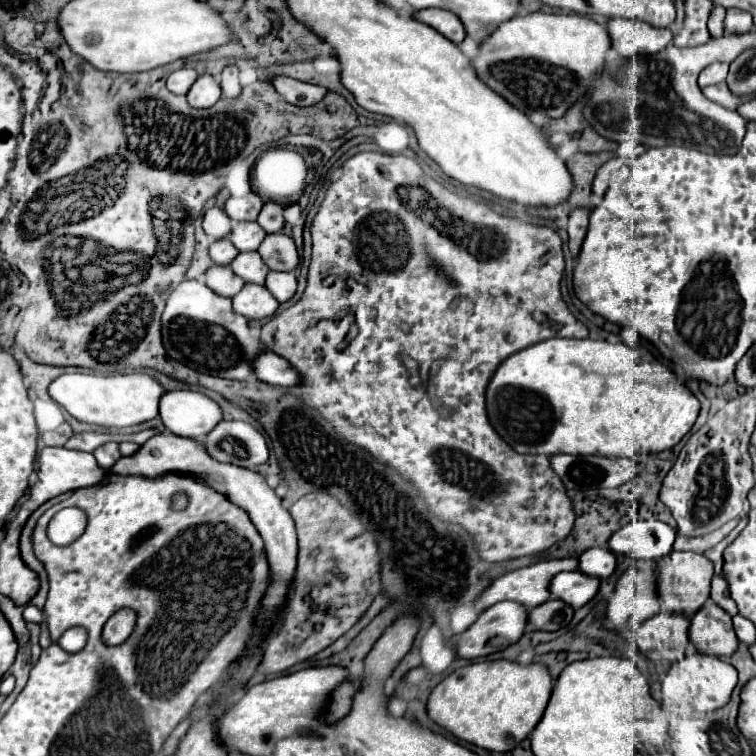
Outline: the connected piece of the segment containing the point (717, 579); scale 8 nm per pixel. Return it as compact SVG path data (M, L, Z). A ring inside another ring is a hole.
M715 575L715 577L713 577L711 599L713 599L721 609L725 609L731 617L737 615L737 605L735 605L735 601L731 599L731 595L729 595L729 591L727 591L727 583L725 583L725 579L723 579L721 575Z

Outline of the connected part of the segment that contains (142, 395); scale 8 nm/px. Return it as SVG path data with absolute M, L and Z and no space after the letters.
M145 373L129 375L61 375L49 385L49 395L63 405L75 419L101 425L101 427L129 427L139 425L159 415L159 399L163 397L163 385Z

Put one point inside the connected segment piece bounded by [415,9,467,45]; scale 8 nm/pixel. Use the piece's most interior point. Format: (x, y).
(445, 22)

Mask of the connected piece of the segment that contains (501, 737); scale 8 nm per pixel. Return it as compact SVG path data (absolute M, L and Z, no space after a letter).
M501 659L501 661L483 661L483 663L473 663L467 667L457 669L449 677L445 677L429 695L427 703L427 715L431 717L433 723L449 731L453 737L467 741L471 745L477 745L487 751L495 753L509 753L515 749L523 739L529 737L529 733L535 729L539 723L547 701L551 697L553 681L545 665L541 663L531 663L531 665L517 665L513 661Z

